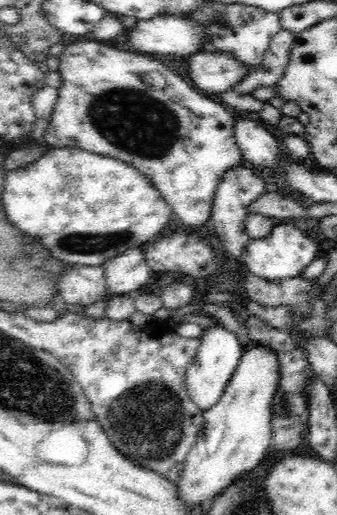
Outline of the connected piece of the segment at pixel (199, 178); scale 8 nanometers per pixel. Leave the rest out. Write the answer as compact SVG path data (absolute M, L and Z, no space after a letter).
M88 38L65 47L58 58L58 71L63 82L58 89L57 104L45 130L44 141L52 148L77 148L134 166L161 192L171 206L172 214L177 215L185 227L203 229L211 213L215 189L225 171L239 165L249 167L233 139L234 121L223 104L195 93L157 54L141 58L126 55L117 48Z

